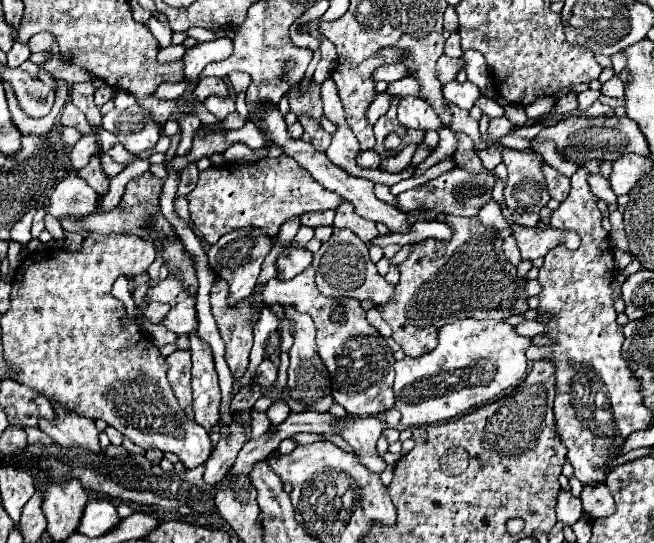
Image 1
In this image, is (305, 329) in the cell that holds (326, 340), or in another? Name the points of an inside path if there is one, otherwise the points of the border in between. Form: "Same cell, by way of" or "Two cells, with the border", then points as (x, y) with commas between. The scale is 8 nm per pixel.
Two cells, with the border (285, 305), (292, 305), (297, 312), (307, 313), (313, 319), (316, 328), (316, 351), (321, 357), (323, 364), (325, 364), (331, 380)

